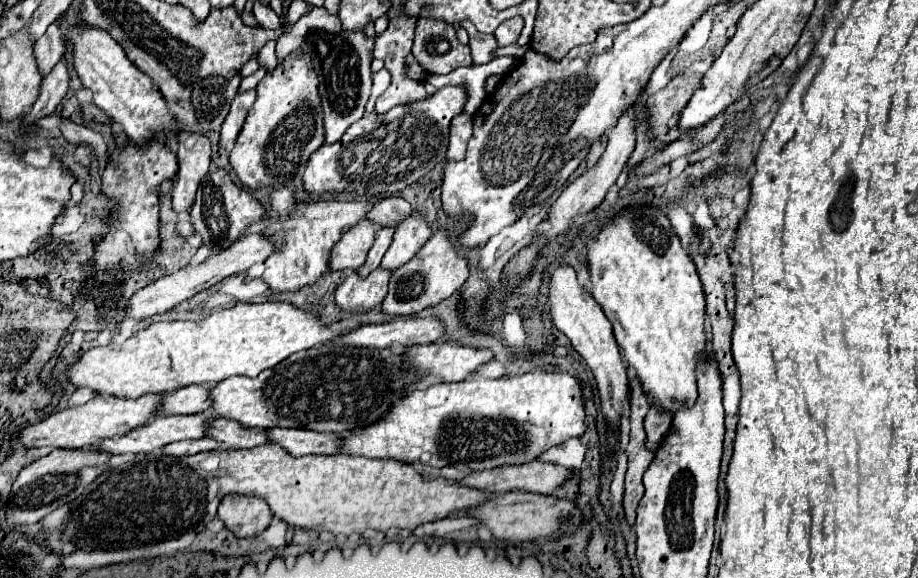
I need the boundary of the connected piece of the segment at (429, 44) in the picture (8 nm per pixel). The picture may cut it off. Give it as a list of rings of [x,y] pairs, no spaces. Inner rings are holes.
[[[419,18],[415,28],[415,42],[413,42],[413,56],[415,60],[429,72],[429,74],[449,74],[455,68],[471,66],[471,50],[469,46],[463,46],[457,36],[455,28],[433,18]]]

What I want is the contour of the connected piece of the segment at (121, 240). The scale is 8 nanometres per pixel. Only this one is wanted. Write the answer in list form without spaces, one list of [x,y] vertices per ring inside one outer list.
[[[113,138],[109,140],[111,162],[103,172],[101,192],[115,200],[115,208],[109,216],[109,230],[95,242],[93,266],[97,272],[113,272],[113,268],[125,268],[127,272],[141,272],[143,262],[157,254],[161,246],[159,238],[159,184],[165,180],[173,180],[177,176],[177,158],[175,154],[161,142],[153,140],[149,148],[117,148]]]

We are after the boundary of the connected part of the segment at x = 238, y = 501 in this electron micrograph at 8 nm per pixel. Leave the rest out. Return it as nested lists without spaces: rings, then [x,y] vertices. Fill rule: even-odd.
[[[225,496],[219,508],[219,518],[235,536],[249,538],[267,530],[273,520],[273,514],[261,498]]]

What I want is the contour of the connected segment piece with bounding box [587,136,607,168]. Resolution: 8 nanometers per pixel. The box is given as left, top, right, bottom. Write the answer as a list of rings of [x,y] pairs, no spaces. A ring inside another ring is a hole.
[[[603,136],[601,140],[597,140],[591,150],[589,150],[589,156],[587,156],[587,168],[593,168],[593,164],[597,164],[597,160],[601,158],[603,150],[605,150],[605,144],[607,144],[607,136]]]

